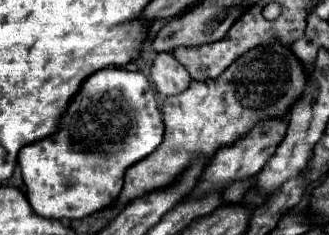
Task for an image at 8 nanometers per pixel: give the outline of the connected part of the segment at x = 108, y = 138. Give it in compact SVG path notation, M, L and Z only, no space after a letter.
M116 67L92 73L72 97L58 121L58 131L20 149L18 165L26 185L26 197L34 213L48 219L84 219L112 205L122 191L124 171L150 155L164 135L162 114L157 107L156 93L142 73Z

